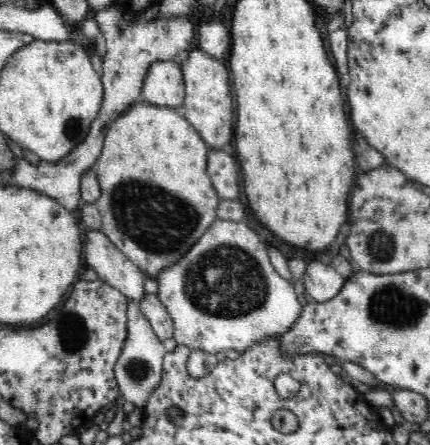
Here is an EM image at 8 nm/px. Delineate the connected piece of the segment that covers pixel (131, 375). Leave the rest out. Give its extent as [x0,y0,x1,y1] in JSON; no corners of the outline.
[113,301,166,407]

